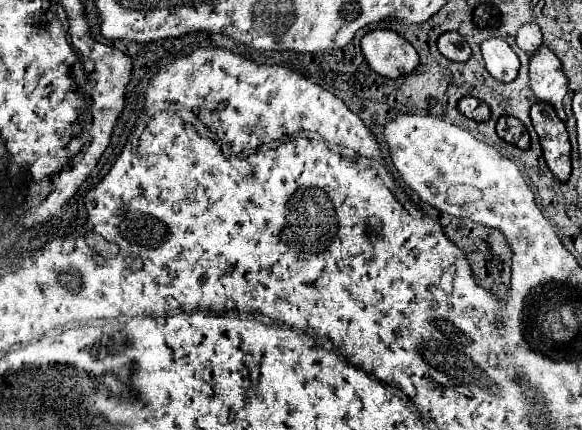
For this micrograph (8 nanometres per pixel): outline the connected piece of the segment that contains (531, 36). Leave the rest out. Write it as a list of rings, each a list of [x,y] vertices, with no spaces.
[[[533,22],[523,24],[517,32],[517,46],[529,54],[533,54],[541,46],[541,28]]]

